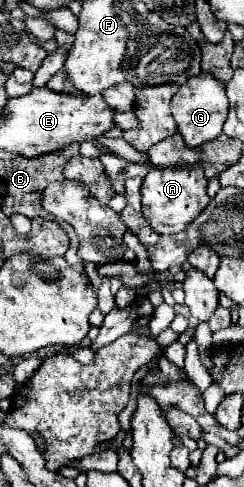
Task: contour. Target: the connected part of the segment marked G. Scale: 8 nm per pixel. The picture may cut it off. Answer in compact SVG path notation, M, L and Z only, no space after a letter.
M204 72L198 76L192 76L192 80L188 80L184 86L180 86L180 90L174 94L174 98L170 102L170 110L178 124L178 132L184 136L186 144L190 148L198 148L200 144L210 142L222 134L222 126L228 116L226 84L216 80L212 74L204 74Z

